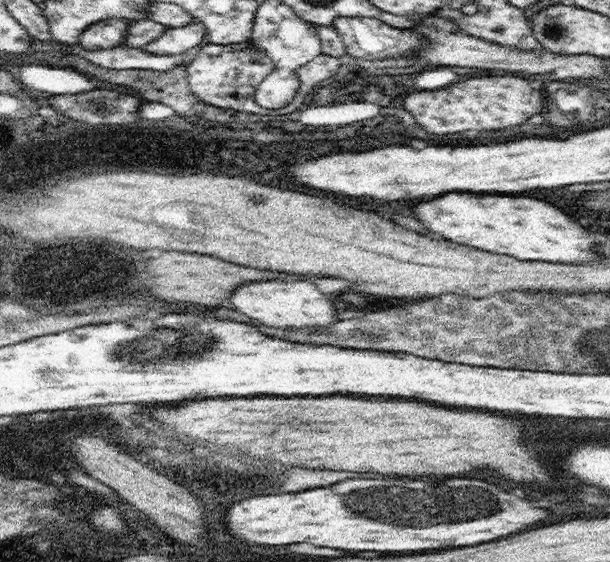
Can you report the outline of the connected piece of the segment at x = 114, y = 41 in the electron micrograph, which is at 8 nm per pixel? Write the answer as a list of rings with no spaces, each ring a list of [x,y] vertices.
[[[109,19],[95,23],[80,34],[79,43],[92,51],[127,45],[128,26],[129,22],[123,19]]]

